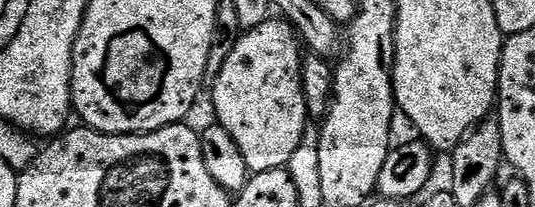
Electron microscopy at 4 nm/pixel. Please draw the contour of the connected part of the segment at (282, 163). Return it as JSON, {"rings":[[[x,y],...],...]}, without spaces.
{"rings":[[[269,19],[261,23],[261,27],[246,30],[240,36],[237,47],[233,47],[233,55],[225,59],[225,67],[221,67],[221,75],[213,83],[215,89],[211,97],[215,100],[214,120],[229,135],[233,135],[233,143],[241,147],[241,155],[245,155],[245,163],[252,174],[282,169],[293,159],[293,151],[297,151],[297,143],[301,143],[304,131],[309,124],[309,114],[305,95],[303,94],[303,59],[299,35],[290,21]]]}

